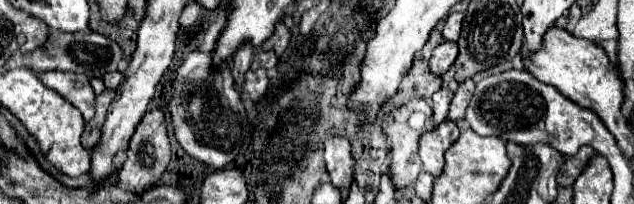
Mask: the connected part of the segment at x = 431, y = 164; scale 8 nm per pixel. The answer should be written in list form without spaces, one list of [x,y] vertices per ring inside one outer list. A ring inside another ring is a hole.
[[[444,121],[436,129],[424,133],[420,137],[420,159],[424,163],[424,171],[428,171],[432,177],[438,177],[444,167],[444,153],[450,149],[450,145],[458,139],[460,129],[454,121]]]

